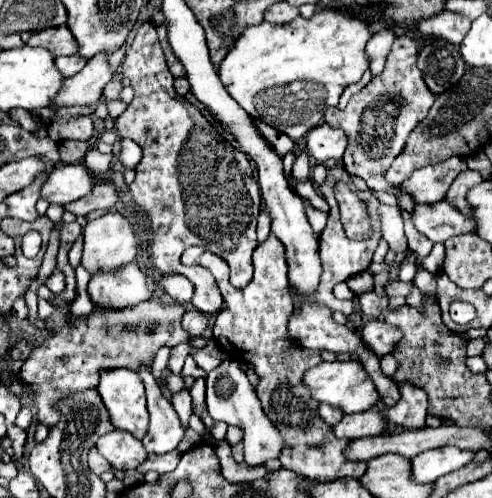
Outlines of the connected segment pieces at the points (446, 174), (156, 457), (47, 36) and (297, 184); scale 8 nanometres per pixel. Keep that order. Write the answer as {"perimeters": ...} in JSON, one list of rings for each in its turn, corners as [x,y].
{"perimeters":[[[[452,156],[446,162],[416,170],[406,182],[402,182],[402,188],[408,190],[416,202],[434,204],[446,198],[448,186],[464,170],[466,170],[466,160],[460,156]]],[[[166,452],[166,454],[148,454],[148,458],[144,460],[142,466],[142,474],[148,470],[156,470],[158,474],[164,472],[172,472],[180,462],[180,452]]],[[[68,26],[48,28],[48,30],[42,30],[40,34],[32,34],[28,44],[30,46],[44,46],[54,56],[70,56],[70,54],[76,54],[76,50],[78,50],[76,38],[72,38],[72,32],[68,30]]],[[[290,176],[290,184],[292,184],[292,188],[296,190],[296,194],[300,194],[300,196],[318,196],[316,194],[316,190],[312,188],[312,182],[310,180],[296,180],[294,176]]]]}

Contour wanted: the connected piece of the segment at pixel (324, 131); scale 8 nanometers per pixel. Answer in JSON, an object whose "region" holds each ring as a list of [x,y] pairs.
{"region":[[[328,124],[316,126],[308,138],[308,152],[316,158],[316,162],[326,162],[326,160],[340,160],[346,150],[346,134],[338,128],[332,128]]]}

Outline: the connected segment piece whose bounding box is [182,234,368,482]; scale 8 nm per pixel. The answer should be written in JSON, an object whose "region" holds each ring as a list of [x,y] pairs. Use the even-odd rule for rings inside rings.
{"region":[[[274,234],[258,244],[258,248],[254,250],[254,278],[242,290],[230,286],[226,261],[204,248],[188,248],[182,254],[182,264],[202,266],[210,270],[216,284],[220,286],[224,308],[216,316],[212,334],[230,358],[252,364],[254,372],[258,374],[256,392],[260,396],[260,402],[264,404],[264,412],[286,440],[286,448],[280,456],[282,466],[316,482],[330,482],[348,476],[362,478],[364,470],[368,468],[366,462],[352,462],[344,458],[348,440],[346,444],[344,440],[338,440],[332,434],[332,426],[328,432],[328,424],[318,414],[318,402],[302,382],[304,372],[310,366],[320,364],[322,358],[316,350],[296,346],[286,332],[286,322],[292,314],[292,298],[288,294],[284,244]]]}

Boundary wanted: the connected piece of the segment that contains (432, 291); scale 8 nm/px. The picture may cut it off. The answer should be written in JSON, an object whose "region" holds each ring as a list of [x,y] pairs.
{"region":[[[418,270],[416,278],[414,278],[414,284],[420,288],[420,292],[422,292],[424,296],[436,298],[436,276],[434,276],[434,274],[428,272],[428,276],[426,276],[424,270]]]}

